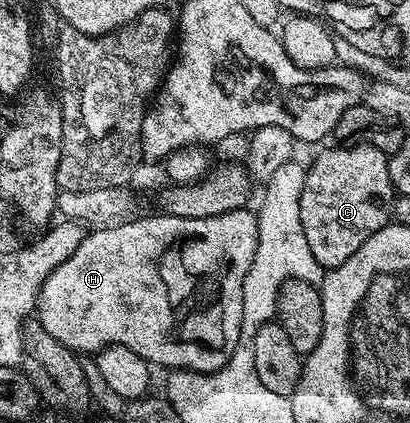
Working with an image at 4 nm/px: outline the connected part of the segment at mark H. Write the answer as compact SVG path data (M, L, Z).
M248 208L230 210L226 214L214 214L210 218L178 218L167 214L160 216L141 215L128 224L108 229L89 231L83 242L73 252L67 253L52 269L46 282L40 288L40 296L36 300L35 319L53 338L58 338L62 346L66 346L77 354L97 354L108 345L117 344L140 355L148 365L163 370L183 370L186 372L216 372L234 354L234 346L238 346L238 338L242 330L242 286L246 282L246 274L256 257L260 245L260 222L255 211Z

